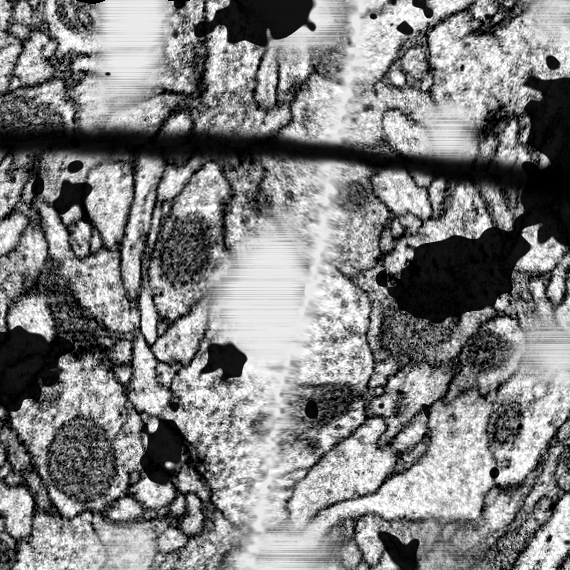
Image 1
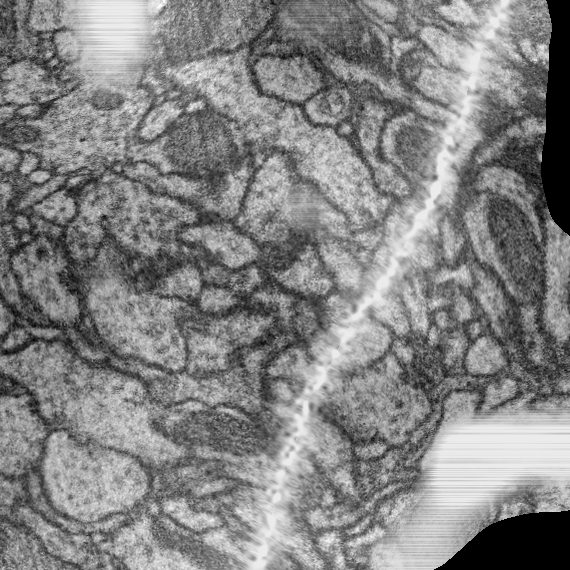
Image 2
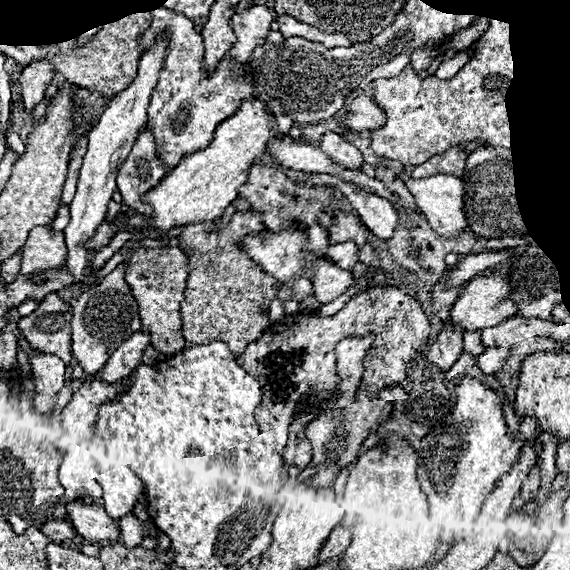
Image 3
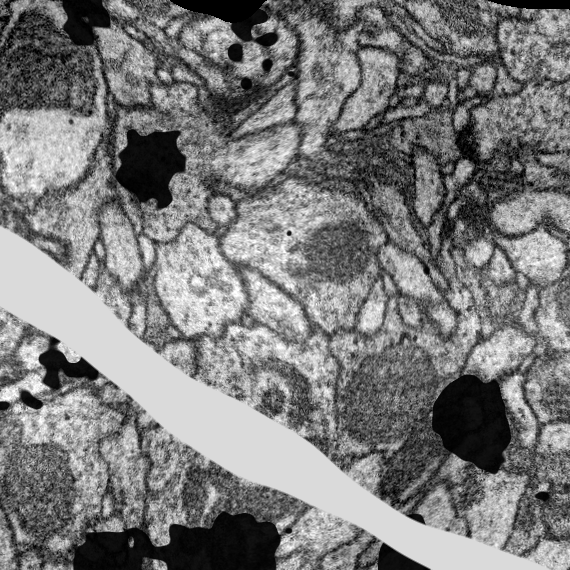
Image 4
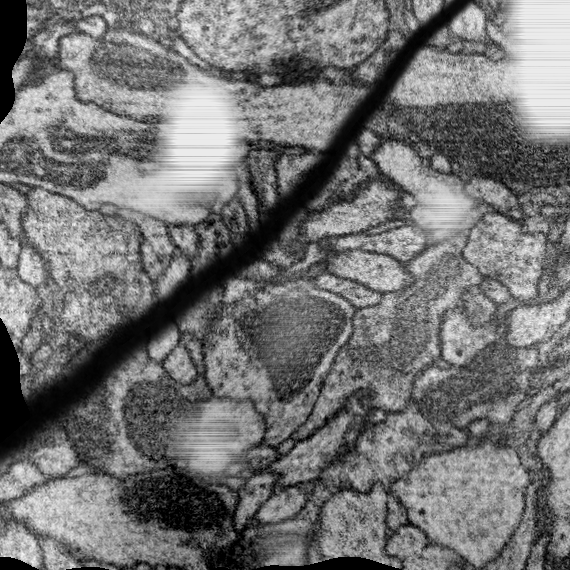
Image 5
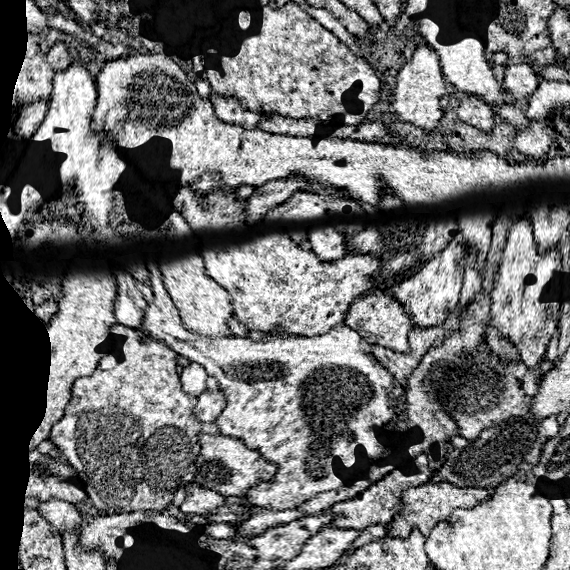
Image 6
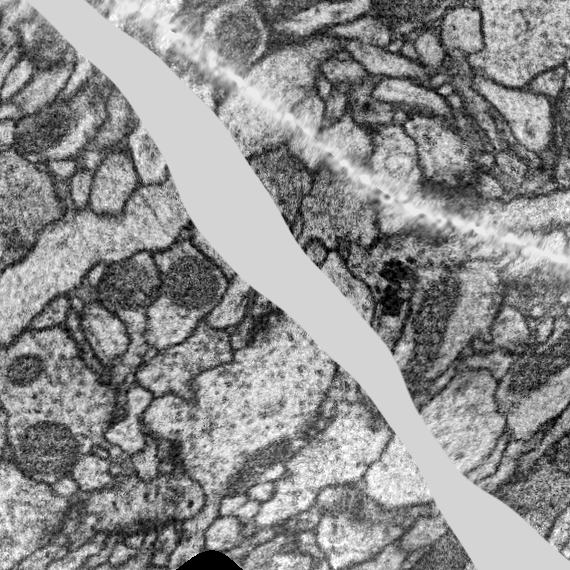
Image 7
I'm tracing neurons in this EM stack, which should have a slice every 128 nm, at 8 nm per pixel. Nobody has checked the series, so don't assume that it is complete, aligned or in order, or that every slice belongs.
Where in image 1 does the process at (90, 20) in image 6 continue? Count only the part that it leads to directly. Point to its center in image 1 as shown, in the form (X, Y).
(31, 67)

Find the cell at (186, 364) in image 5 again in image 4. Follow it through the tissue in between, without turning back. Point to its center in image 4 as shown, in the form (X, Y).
(177, 359)

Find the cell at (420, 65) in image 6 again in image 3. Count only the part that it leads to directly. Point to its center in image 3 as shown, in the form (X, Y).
(200, 190)

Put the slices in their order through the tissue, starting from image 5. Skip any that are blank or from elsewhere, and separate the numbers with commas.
5, 6, 4, 1, 3, 7, 2

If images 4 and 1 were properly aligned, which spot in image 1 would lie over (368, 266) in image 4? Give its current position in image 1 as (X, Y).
(376, 209)

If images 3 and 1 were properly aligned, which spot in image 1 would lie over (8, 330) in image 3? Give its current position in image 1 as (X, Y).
(88, 298)

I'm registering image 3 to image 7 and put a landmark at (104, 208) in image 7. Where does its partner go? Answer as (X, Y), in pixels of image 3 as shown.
(36, 264)

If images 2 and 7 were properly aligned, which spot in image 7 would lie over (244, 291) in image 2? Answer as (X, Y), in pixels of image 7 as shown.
(314, 228)

